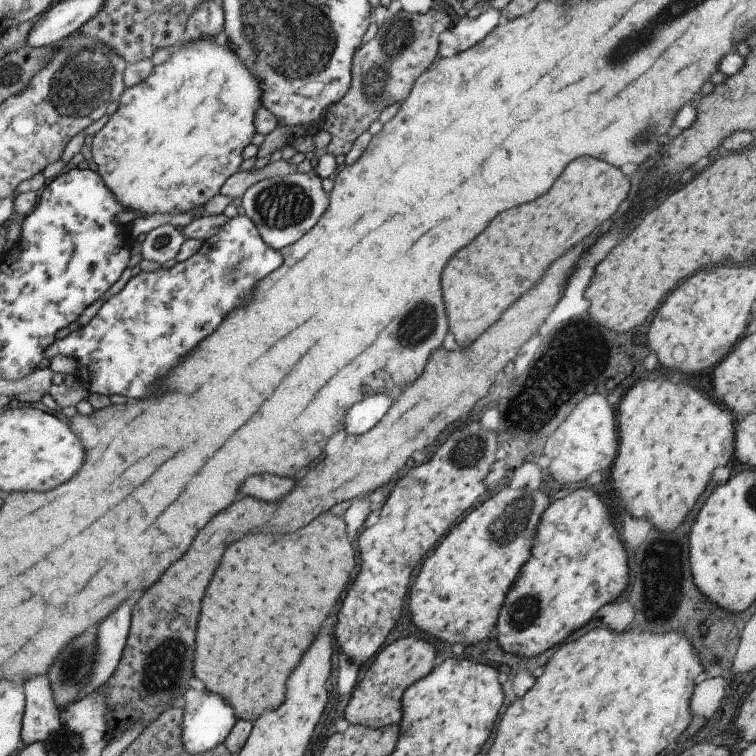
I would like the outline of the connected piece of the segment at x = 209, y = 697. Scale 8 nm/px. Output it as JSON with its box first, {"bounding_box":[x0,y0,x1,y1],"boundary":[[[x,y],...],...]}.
{"bounding_box":[181,688,235,754],"boundary":[[[189,688],[183,694],[185,702],[181,701],[181,708],[184,710],[182,714],[182,742],[184,750],[193,754],[209,751],[215,745],[218,745],[225,738],[225,734],[231,730],[235,718],[229,706],[225,706],[221,702],[219,696],[213,694],[205,694],[203,698],[197,698],[195,692]]]}

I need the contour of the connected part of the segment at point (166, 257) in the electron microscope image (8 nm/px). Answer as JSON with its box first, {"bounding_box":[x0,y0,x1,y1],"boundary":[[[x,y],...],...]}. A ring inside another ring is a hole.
{"bounding_box":[138,224,184,266],"boundary":[[[162,224],[143,235],[138,254],[142,259],[153,260],[162,266],[169,265],[184,240],[177,226]]]}

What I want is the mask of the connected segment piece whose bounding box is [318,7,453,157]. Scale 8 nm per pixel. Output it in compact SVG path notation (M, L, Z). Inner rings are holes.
M429 7L427 12L413 14L400 10L377 27L373 38L354 52L348 91L339 102L329 107L328 115L318 129L331 135L323 152L334 157L346 155L357 136L378 119L385 107L401 104L415 79L433 64L433 58L438 53L437 37L453 26L453 20L449 18L440 7Z

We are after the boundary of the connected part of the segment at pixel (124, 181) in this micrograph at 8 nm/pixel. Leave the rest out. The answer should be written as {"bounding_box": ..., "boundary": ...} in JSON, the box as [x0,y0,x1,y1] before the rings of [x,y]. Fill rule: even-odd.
{"bounding_box":[89,38,260,217],"boundary":[[[226,38],[198,39],[194,43],[183,43],[179,40],[170,52],[170,57],[163,60],[160,65],[153,66],[151,74],[139,84],[128,89],[123,89],[118,97],[117,110],[109,117],[109,120],[94,134],[93,141],[89,146],[91,160],[95,164],[95,172],[101,177],[101,182],[114,198],[125,208],[137,212],[139,217],[151,216],[151,214],[179,214],[204,205],[215,194],[220,192],[221,184],[238,170],[241,160],[241,151],[247,146],[254,133],[253,117],[255,109],[260,106],[260,90],[255,84],[253,76],[237,62],[234,52],[226,44]]]}

